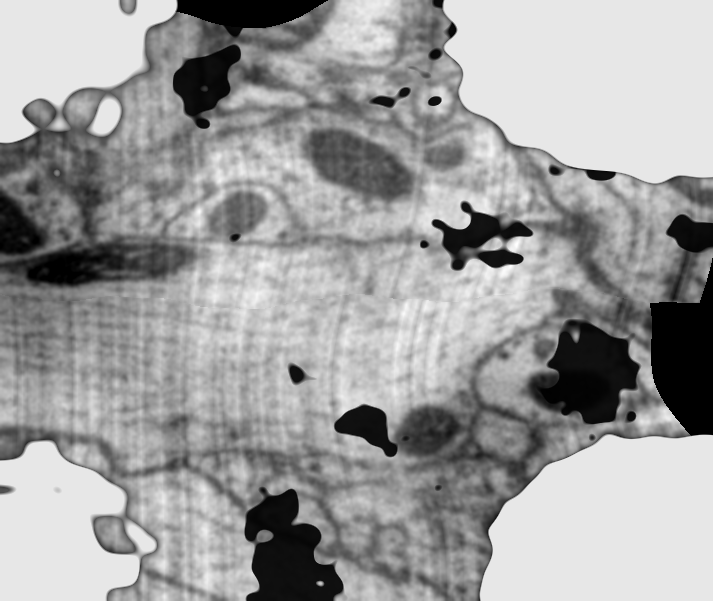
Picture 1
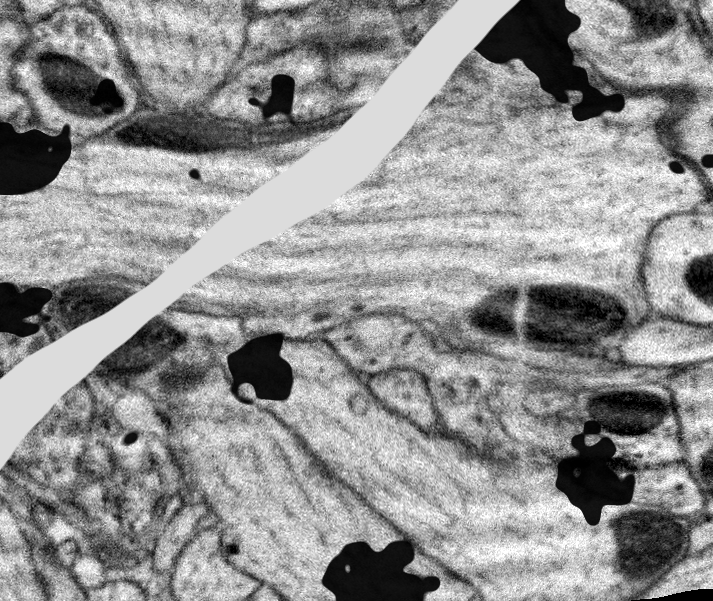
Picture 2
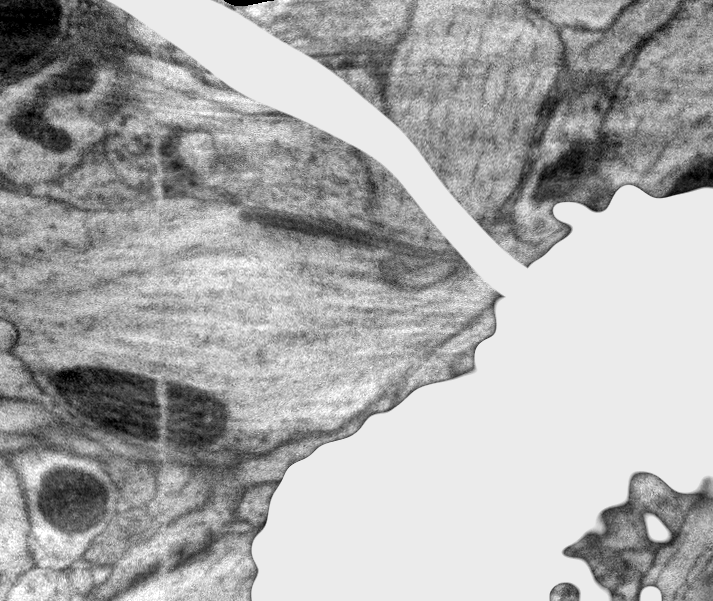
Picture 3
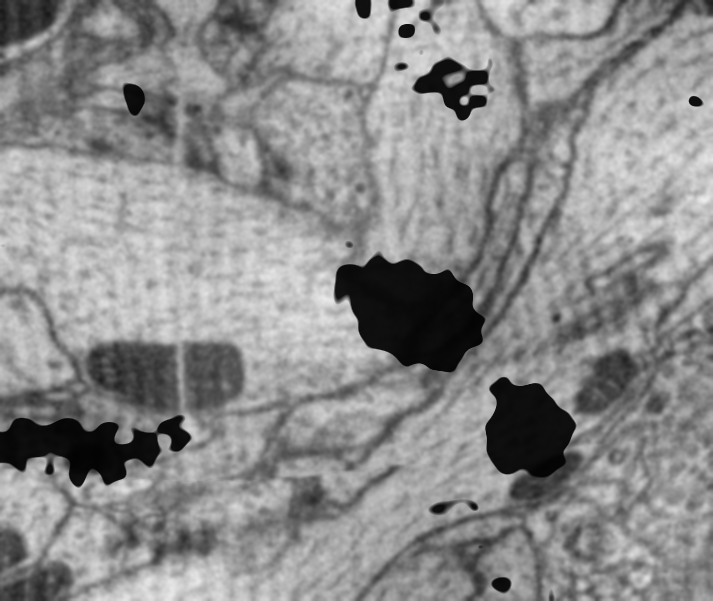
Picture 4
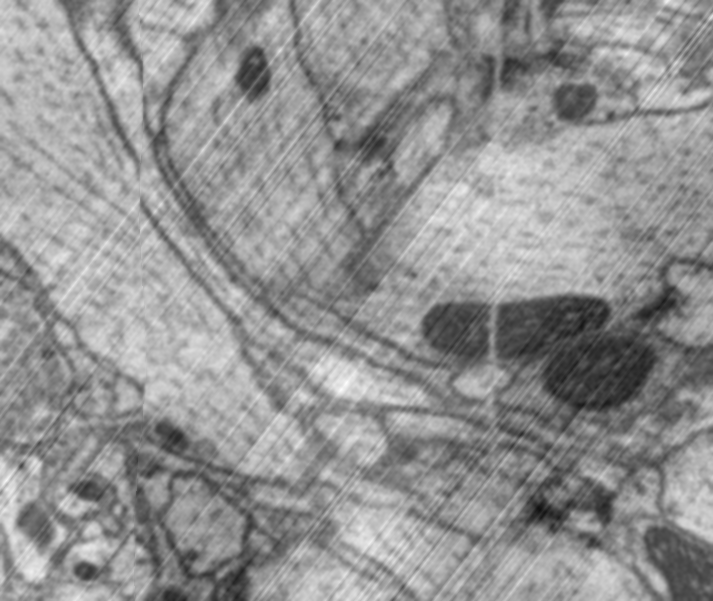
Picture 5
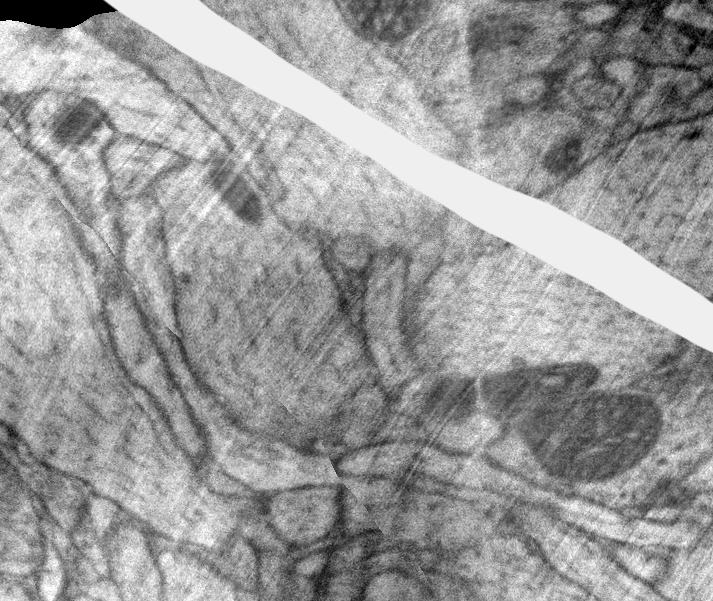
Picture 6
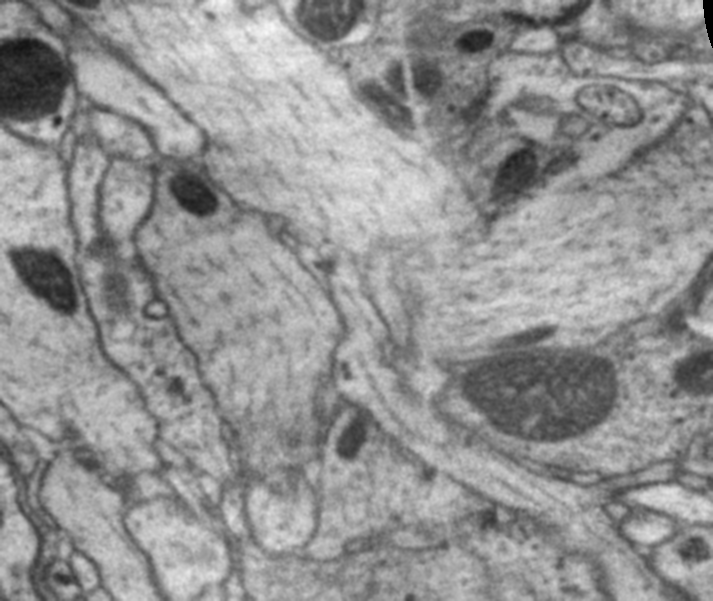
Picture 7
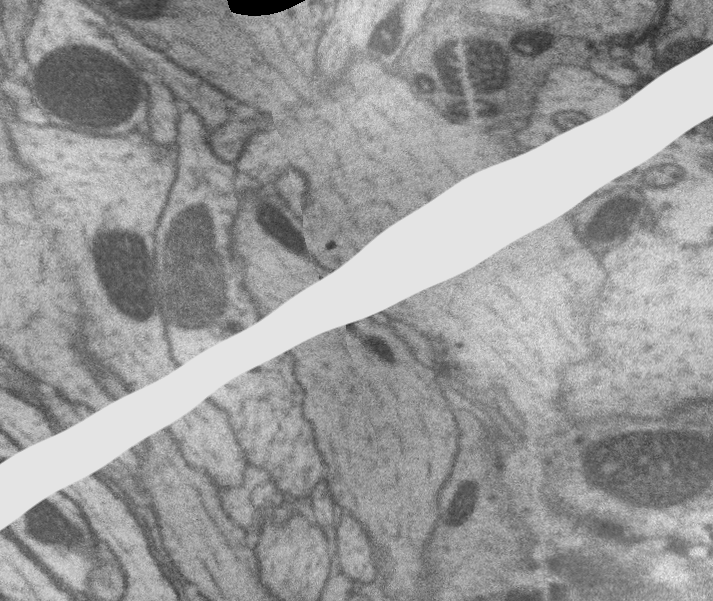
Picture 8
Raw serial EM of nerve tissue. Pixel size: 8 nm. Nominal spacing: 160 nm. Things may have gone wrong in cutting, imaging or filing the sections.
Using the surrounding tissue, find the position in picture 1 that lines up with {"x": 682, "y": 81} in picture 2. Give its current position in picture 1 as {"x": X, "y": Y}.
{"x": 629, "y": 201}

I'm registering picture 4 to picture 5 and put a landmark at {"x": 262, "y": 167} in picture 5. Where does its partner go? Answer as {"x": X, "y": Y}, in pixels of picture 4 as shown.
{"x": 410, "y": 210}

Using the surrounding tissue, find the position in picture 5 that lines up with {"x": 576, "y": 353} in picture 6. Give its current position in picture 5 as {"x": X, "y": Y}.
{"x": 592, "y": 283}

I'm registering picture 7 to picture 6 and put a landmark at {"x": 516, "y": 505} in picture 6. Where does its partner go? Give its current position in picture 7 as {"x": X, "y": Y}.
{"x": 475, "y": 473}

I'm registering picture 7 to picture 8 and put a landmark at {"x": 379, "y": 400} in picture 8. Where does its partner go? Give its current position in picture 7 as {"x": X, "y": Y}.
{"x": 267, "y": 318}

